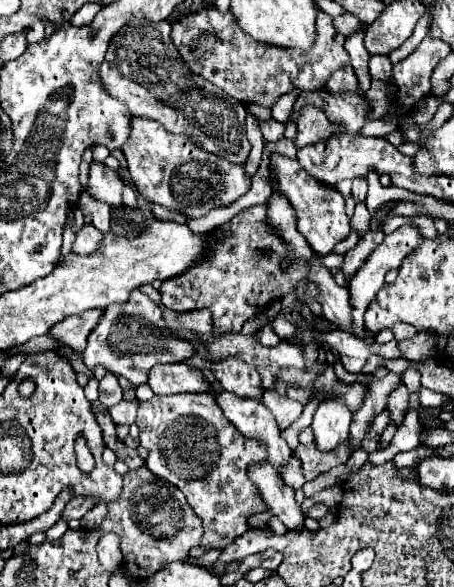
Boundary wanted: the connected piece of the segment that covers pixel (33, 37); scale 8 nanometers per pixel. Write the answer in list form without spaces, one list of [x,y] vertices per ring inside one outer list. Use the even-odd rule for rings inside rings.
[[[37,21],[35,25],[31,25],[31,29],[25,31],[27,33],[27,41],[29,43],[39,43],[45,37],[45,23]]]

